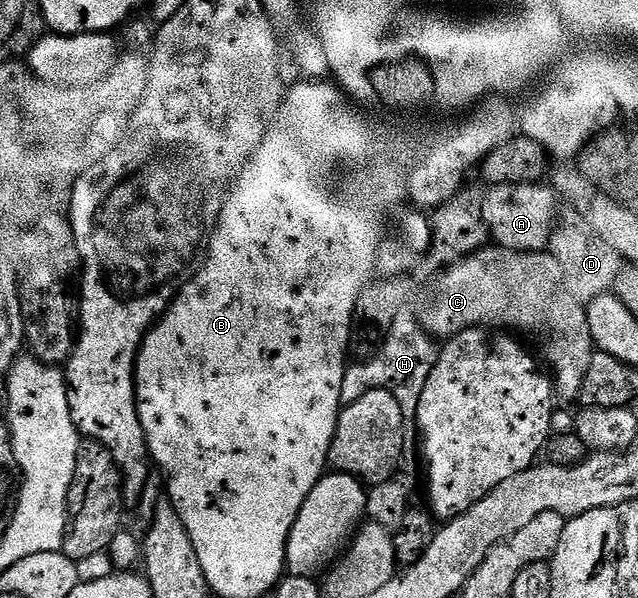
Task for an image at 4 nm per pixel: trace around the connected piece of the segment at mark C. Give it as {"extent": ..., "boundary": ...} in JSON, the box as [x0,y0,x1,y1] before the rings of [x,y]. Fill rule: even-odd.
{"extent":[419,244,595,399],"boundary":[[[489,244],[442,270],[429,290],[429,303],[419,310],[419,321],[427,333],[437,340],[478,328],[534,334],[549,361],[556,397],[580,399],[595,353],[589,312],[586,303],[575,300],[571,288],[567,288],[567,276],[563,276],[563,268],[559,268],[553,254],[545,250],[519,252]]]}

